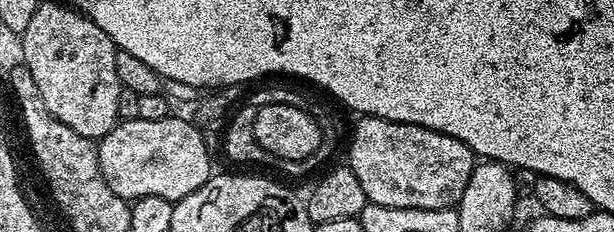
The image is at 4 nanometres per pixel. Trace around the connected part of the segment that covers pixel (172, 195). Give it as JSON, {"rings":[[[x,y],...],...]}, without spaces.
{"rings":[[[175,114],[159,118],[159,122],[122,120],[97,144],[101,173],[107,186],[124,200],[132,202],[144,196],[182,200],[202,188],[214,171],[205,135]]]}

